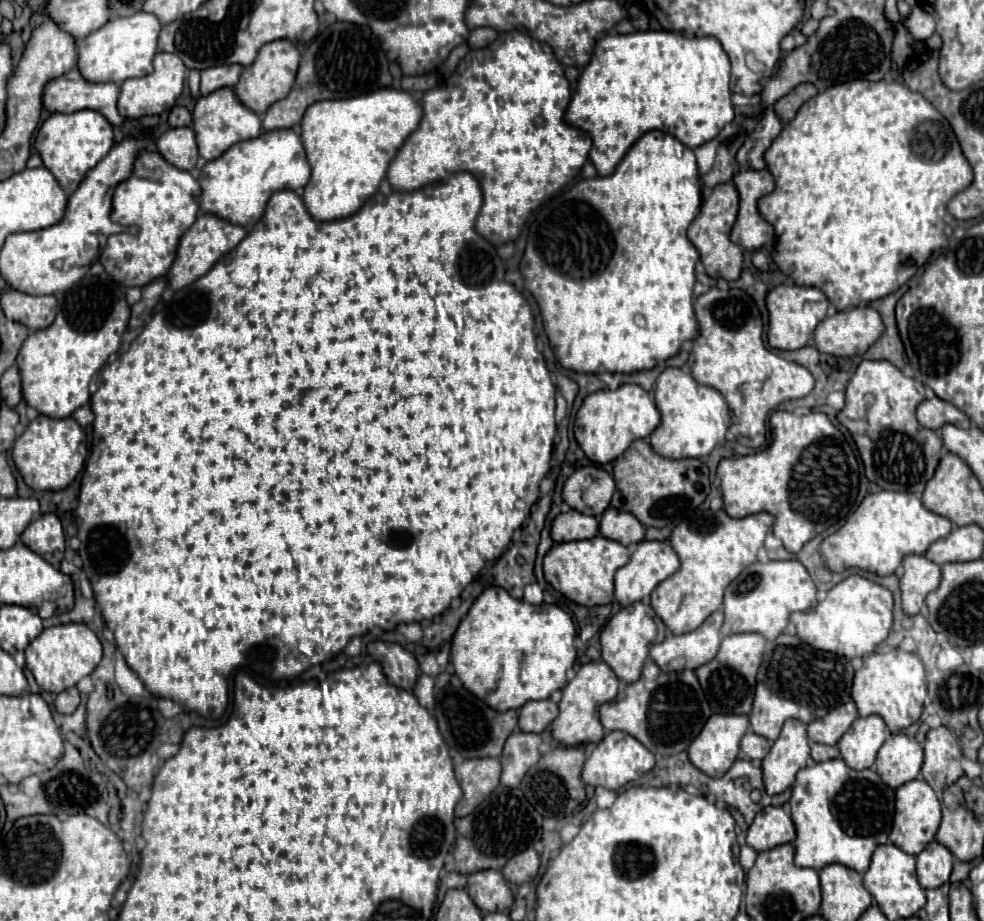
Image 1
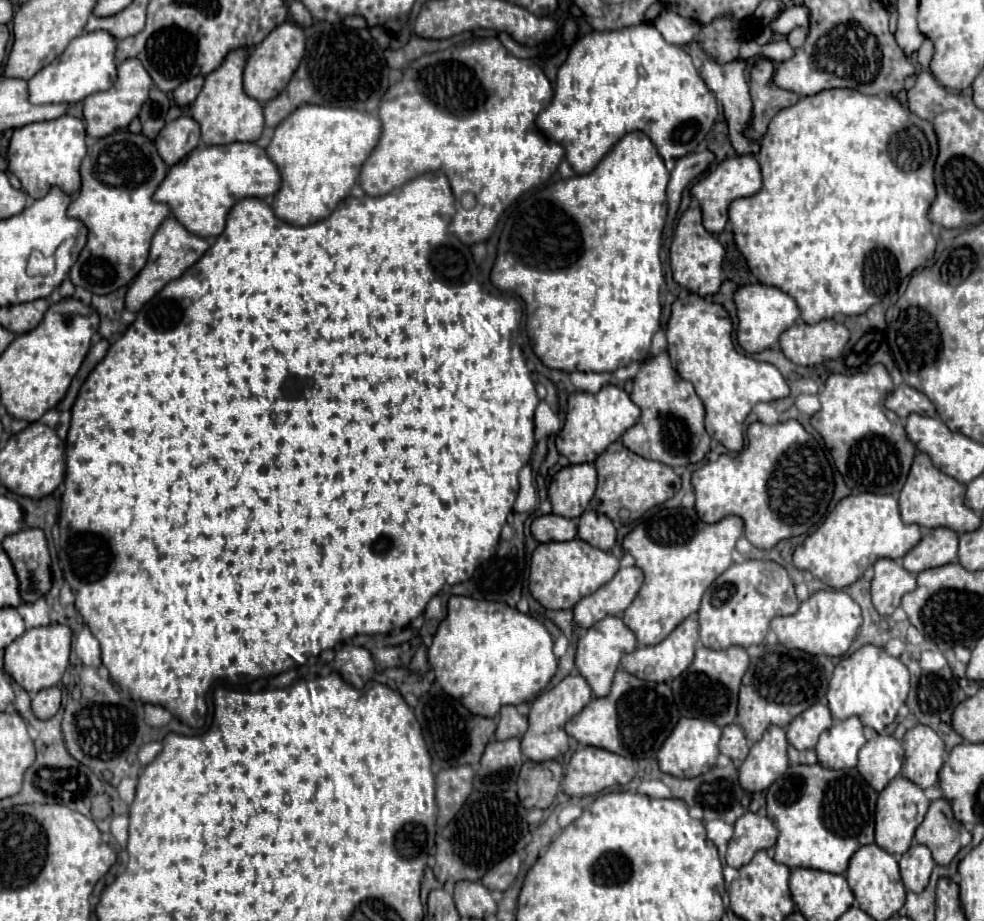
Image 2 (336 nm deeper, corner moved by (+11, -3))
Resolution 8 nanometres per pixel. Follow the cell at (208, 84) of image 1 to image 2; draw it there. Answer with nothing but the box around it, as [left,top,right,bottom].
[174,75,204,107]

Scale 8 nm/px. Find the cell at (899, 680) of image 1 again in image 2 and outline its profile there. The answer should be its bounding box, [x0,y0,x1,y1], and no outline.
[826,645,910,733]

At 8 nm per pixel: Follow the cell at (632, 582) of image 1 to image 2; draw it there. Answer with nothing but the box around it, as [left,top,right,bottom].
[574,567,644,629]

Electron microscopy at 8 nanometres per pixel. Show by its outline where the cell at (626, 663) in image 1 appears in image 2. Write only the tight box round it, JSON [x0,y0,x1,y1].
[576,615,638,697]

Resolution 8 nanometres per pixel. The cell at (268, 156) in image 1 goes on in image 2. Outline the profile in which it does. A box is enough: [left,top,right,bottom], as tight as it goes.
[154,143,280,237]

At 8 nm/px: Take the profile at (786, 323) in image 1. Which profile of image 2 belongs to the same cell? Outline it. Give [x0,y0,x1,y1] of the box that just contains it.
[734,283,800,353]

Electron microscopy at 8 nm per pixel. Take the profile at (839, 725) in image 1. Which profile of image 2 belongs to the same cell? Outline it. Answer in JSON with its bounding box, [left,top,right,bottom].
[788,703,832,751]

